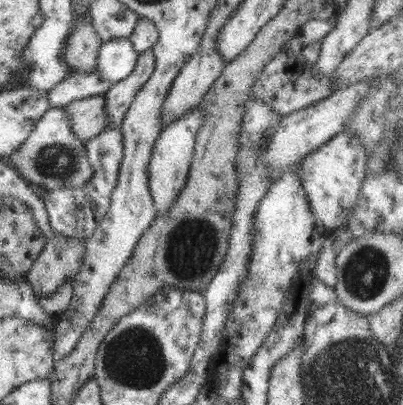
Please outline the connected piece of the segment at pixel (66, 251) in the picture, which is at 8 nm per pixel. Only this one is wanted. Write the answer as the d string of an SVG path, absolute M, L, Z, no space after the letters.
M57 233L46 242L43 251L26 274L36 297L52 295L68 277L74 279L84 259L81 255L81 242Z

